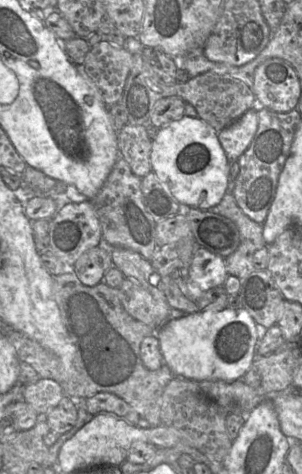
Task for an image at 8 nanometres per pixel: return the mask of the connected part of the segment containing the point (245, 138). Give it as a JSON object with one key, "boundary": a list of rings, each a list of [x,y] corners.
{"boundary":[[[254,108],[218,132],[219,142],[229,161],[236,161],[249,147],[258,128],[258,115]]]}

